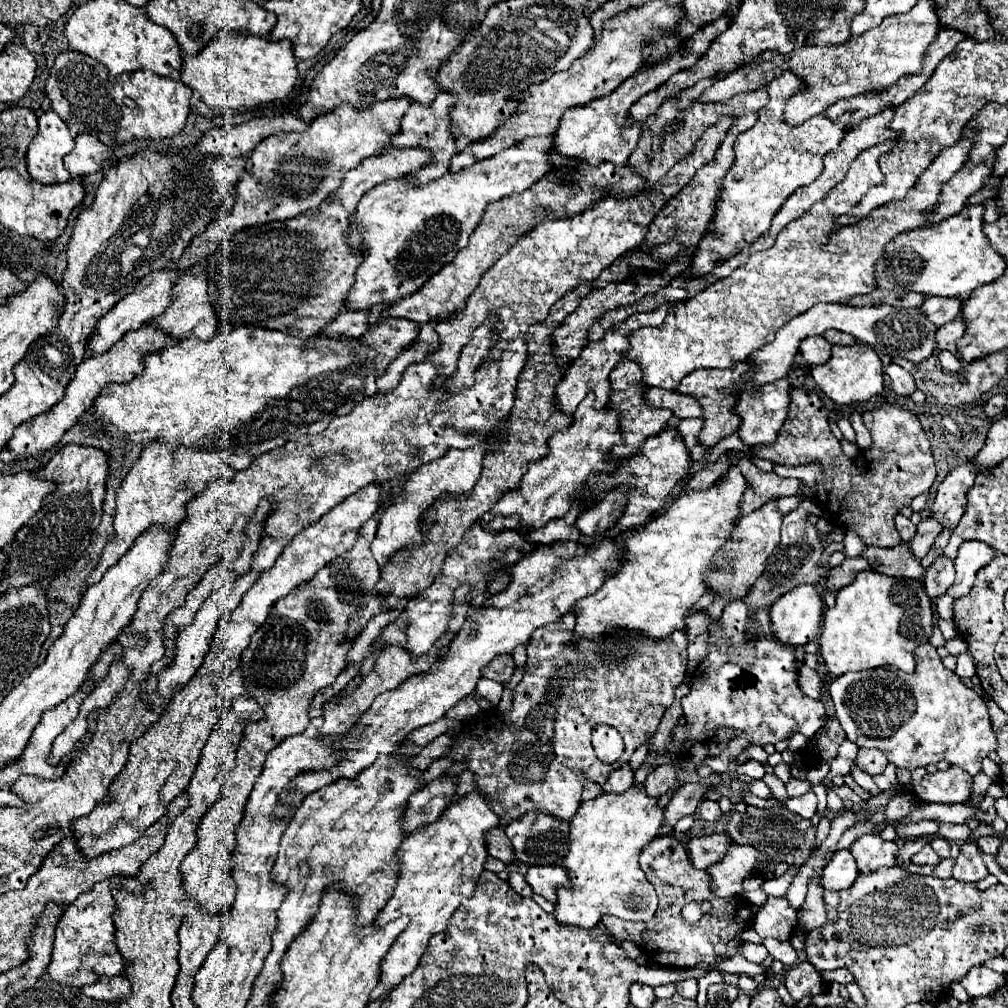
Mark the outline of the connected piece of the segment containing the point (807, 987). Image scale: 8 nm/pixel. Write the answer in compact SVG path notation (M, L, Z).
M804 961L787 970L785 986L787 986L789 994L795 1000L801 1000L807 994L817 996L817 994L827 994L829 992L829 984L825 984L825 988L823 988L821 972L808 961Z

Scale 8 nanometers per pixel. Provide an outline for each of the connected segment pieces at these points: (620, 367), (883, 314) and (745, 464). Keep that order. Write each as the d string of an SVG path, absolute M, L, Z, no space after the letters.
M621 360L609 376L611 382L611 398L609 398L609 408L619 414L619 430L623 436L625 446L632 447L632 454L635 454L641 444L649 438L655 436L657 432L663 432L667 426L667 420L673 416L669 410L655 410L645 404L645 386L641 384L641 368L633 364L631 360Z
M815 304L805 314L795 316L785 326L781 326L773 342L755 350L747 358L747 364L753 366L753 376L749 376L745 384L737 388L737 394L753 392L763 384L785 378L795 362L795 354L799 352L801 340L809 336L821 336L829 328L853 334L859 342L871 346L879 356L889 356L889 358L899 356L911 362L921 362L921 360L927 360L935 350L937 328L933 328L929 320L921 320L921 312L917 312L917 308L893 308L889 304L869 306L869 308L853 308L845 304Z
M733 450L729 456L731 466L739 466L743 478L747 480L747 490L745 490L745 496L741 500L739 514L745 516L749 512L755 512L757 508L761 508L769 500L797 494L799 482L795 482L793 478L781 478L777 474L765 474L749 458L739 458L737 454L743 456L741 452Z

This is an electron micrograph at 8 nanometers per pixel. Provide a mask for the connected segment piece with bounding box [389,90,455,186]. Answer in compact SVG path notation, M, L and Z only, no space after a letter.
M441 90L437 94L437 98L433 100L433 104L429 104L429 106L411 104L409 110L405 112L403 120L401 120L399 134L389 138L389 146L391 148L427 148L427 150L433 152L431 162L425 168L405 176L409 180L409 184L423 186L423 184L427 184L431 180L437 180L437 178L441 178L443 174L449 172L449 160L455 154L455 140L453 140L453 134L449 132L449 108L453 104L455 104L455 96L445 92L445 90Z

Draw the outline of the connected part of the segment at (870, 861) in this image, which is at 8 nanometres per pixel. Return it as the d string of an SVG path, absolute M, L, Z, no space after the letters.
M865 834L853 842L849 852L857 862L857 870L861 874L869 874L883 866L895 866L897 844L885 842L879 834Z

